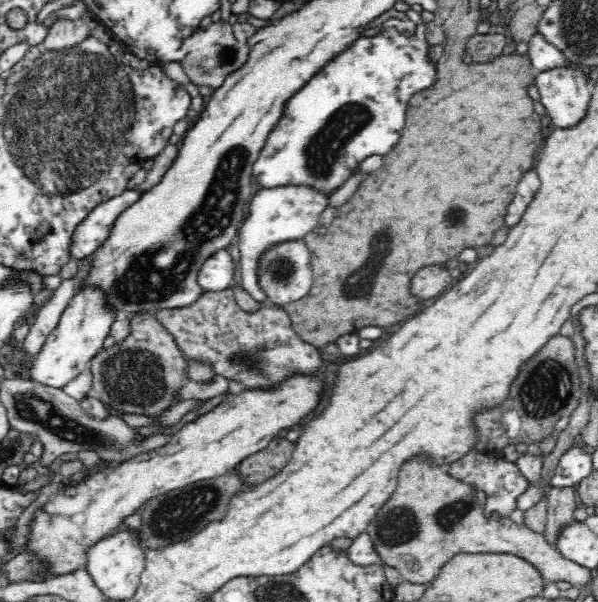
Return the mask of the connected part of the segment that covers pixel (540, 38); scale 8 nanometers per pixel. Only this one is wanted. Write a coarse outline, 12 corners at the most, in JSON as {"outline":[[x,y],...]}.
{"outline":[[536,32],[527,55],[538,71],[561,68],[566,56]]}

